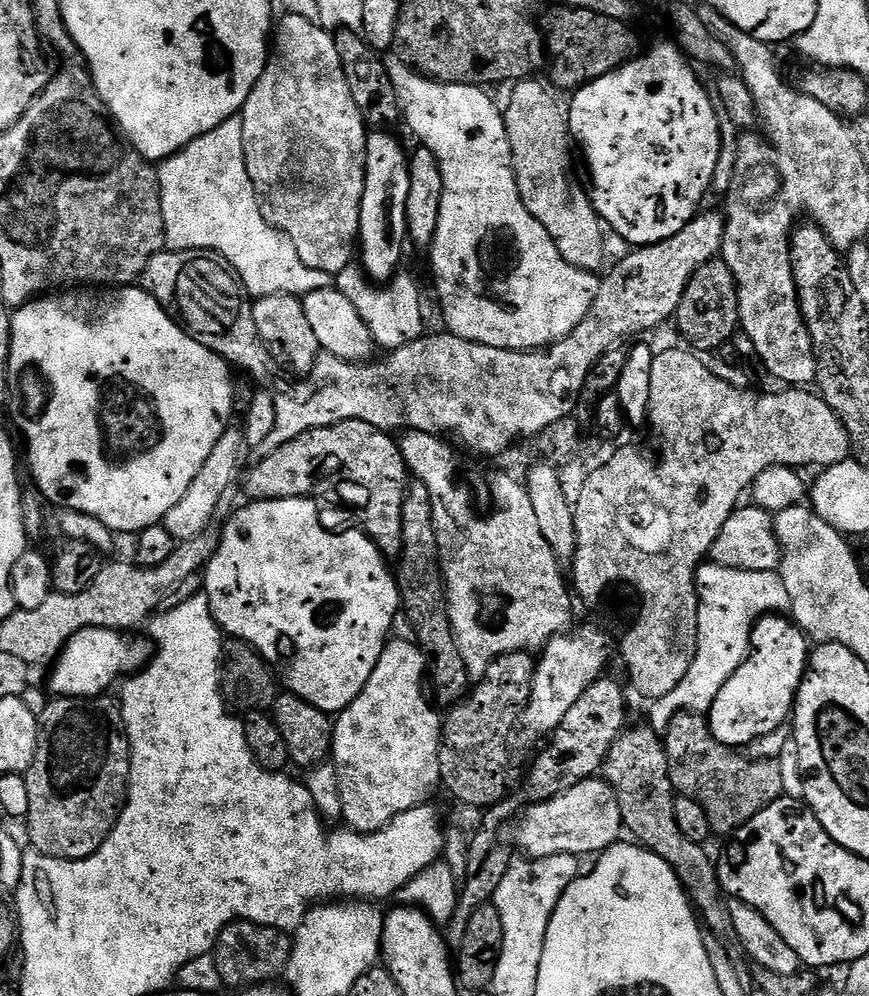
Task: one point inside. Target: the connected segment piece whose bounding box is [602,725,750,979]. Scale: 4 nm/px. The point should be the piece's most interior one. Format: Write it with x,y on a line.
637,767

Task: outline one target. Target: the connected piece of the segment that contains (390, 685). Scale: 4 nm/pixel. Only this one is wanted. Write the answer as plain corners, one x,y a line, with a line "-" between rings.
389,639
388,645
382,650
382,658
378,658
378,666
374,666
374,674
370,674
370,678
366,682
366,686
362,690
362,694
358,694
358,698
354,698
354,702
350,702
350,706
346,706
343,712
335,717
334,727
332,730
332,750
330,753
331,763
336,770
336,776
340,780
340,797
342,798
342,817
343,823
349,829
355,830
361,834
377,832
380,828
384,828
398,814
402,814
411,808
418,808
429,803
428,800
432,796
432,791
437,787
441,787
440,778
440,737
442,735
442,720
434,709
428,705
428,700
424,697
424,684
426,688
426,665
424,662
424,653
420,651
419,644
408,640

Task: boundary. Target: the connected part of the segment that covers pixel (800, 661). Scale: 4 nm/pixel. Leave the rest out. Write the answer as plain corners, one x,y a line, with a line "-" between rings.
769,614
756,621
752,625
752,642
748,656
740,663
736,673
729,678
726,686
722,686
722,690
716,696
710,713
711,736
729,746
744,746
740,744
752,744
755,740
770,735
783,720
785,723
791,717
796,702
796,691
800,688
804,673
808,671
809,659
809,637
805,636
801,628
797,628
787,615

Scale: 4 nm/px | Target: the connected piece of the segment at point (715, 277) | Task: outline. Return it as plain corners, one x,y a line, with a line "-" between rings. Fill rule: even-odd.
723,258
706,262
690,278
682,294
682,302
678,302
674,324
680,327
681,334
693,344
693,349
701,348
696,349
701,353
712,352
731,341
740,328
740,299
734,274

